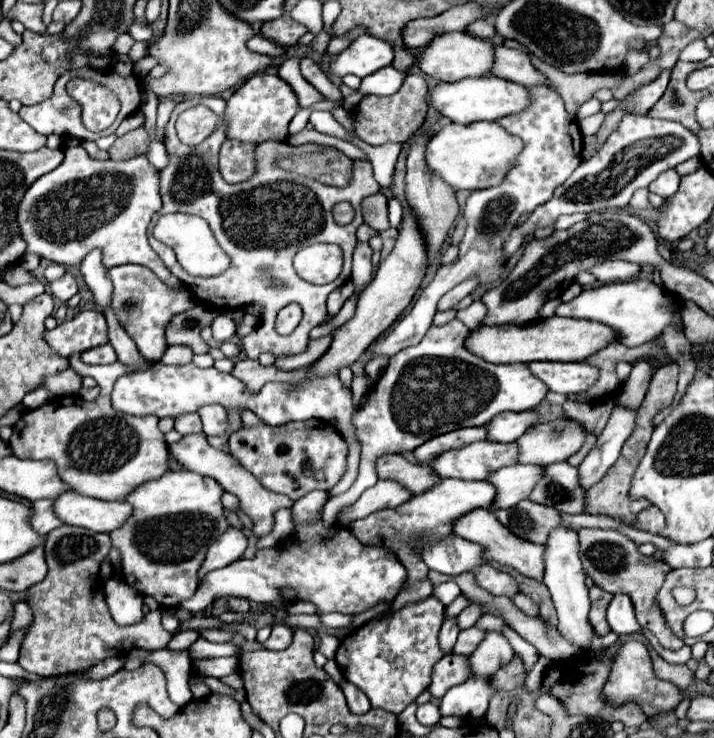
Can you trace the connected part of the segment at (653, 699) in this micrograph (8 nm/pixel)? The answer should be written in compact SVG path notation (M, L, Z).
M628 641L618 649L618 655L614 657L612 673L602 689L602 695L604 695L606 703L612 707L620 707L624 703L636 703L646 713L646 717L666 713L668 709L676 707L684 699L684 693L680 693L680 689L676 689L672 683L660 681L654 677L648 649L638 641Z

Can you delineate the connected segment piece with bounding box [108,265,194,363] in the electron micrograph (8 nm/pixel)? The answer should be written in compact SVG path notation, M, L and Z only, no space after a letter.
M118 265L108 269L108 275L114 283L112 309L124 327L124 331L134 339L140 355L152 363L160 361L166 351L164 329L170 323L172 315L186 311L194 305L188 291L172 291L168 289L148 267L142 265Z

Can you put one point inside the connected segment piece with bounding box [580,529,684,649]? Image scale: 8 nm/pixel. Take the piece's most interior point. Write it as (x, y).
(612, 561)

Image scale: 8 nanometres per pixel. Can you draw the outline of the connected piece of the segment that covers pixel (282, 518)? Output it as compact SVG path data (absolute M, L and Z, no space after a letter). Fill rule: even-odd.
M278 509L276 515L274 515L276 523L274 523L274 529L270 535L258 539L258 549L264 549L264 547L274 547L278 545L280 541L288 539L288 535L292 535L294 531L294 521L292 521L292 511L290 509Z

